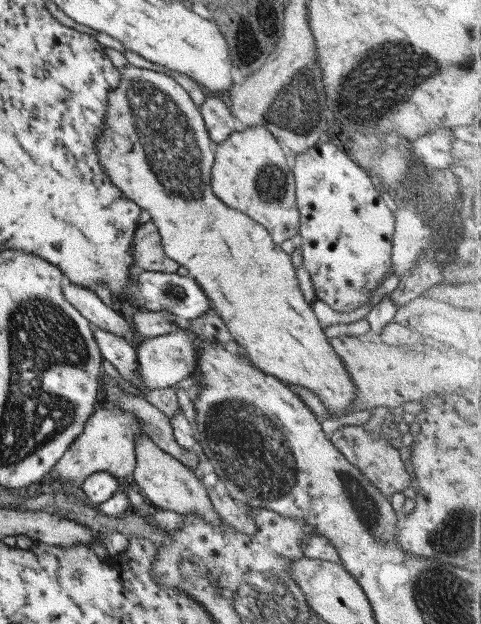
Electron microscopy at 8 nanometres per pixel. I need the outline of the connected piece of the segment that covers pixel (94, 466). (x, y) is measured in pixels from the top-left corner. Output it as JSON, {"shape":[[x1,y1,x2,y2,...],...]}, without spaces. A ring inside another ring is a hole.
{"shape":[[99,405,86,421,82,434,72,442,70,448,49,470,52,484,78,489,86,478,95,472,109,472,118,480,130,483,136,464,136,436,148,438,143,432,139,418,136,418,133,412,127,412,115,406,111,409,104,409]]}

